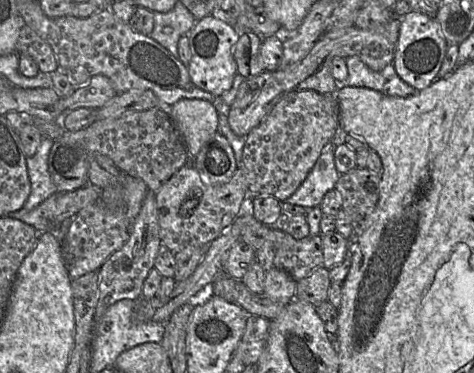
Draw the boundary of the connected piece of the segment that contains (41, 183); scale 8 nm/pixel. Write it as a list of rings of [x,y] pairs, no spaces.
[[[42,137],[41,144],[32,157],[26,159],[31,191],[22,209],[31,211],[43,203],[47,198],[57,193],[57,187],[52,181],[48,159],[54,141]]]

